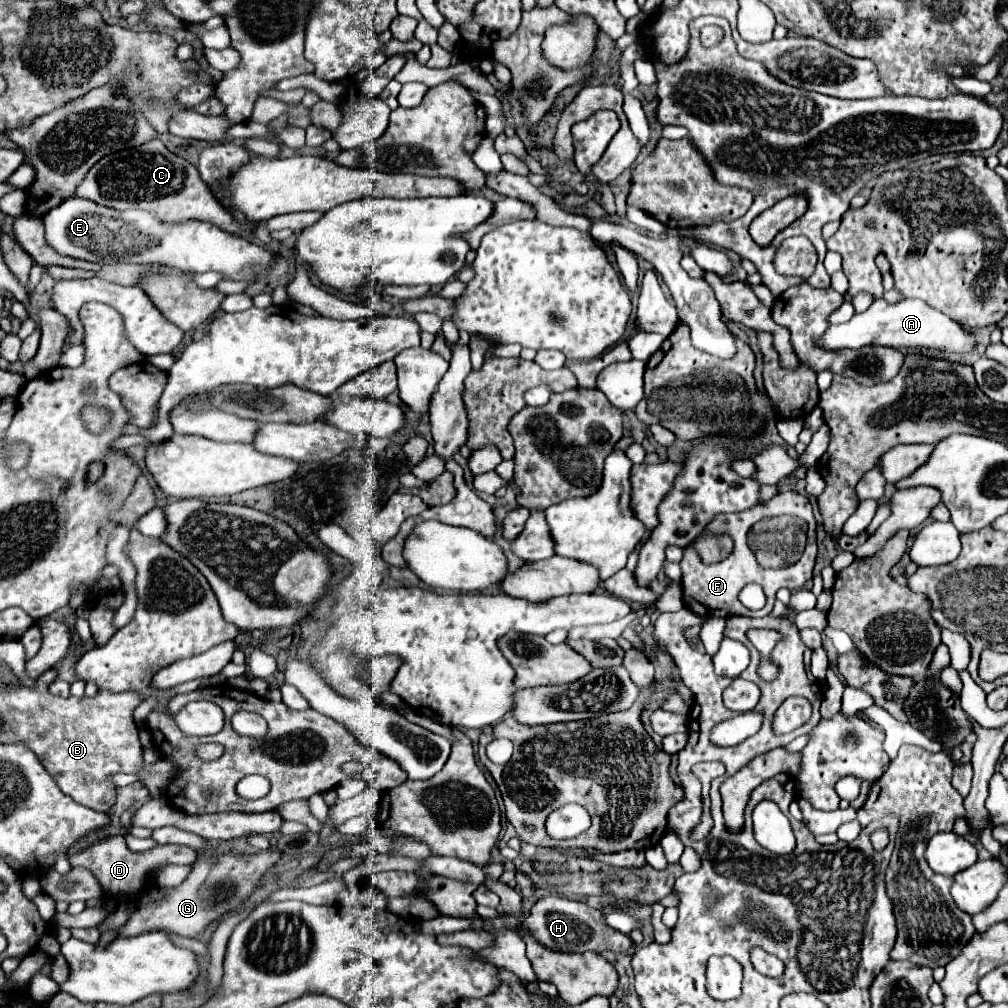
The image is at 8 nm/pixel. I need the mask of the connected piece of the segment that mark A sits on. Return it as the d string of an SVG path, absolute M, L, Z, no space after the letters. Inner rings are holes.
M884 297L872 299L872 305L864 311L854 315L848 323L830 325L822 339L816 345L836 351L836 349L860 349L864 345L884 345L884 347L916 347L916 349L944 349L954 353L968 353L974 347L974 339L962 331L962 325L952 321L948 315L938 313L930 305L918 299L902 299L898 303L888 303Z

